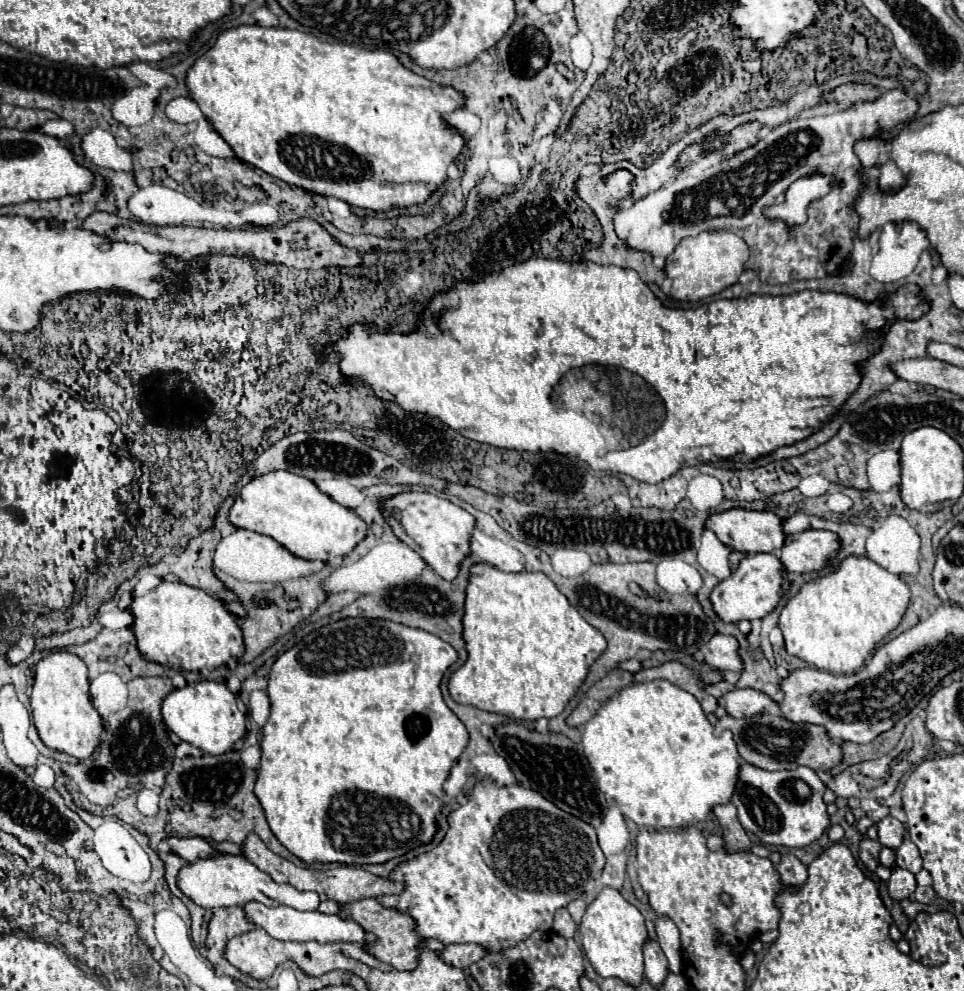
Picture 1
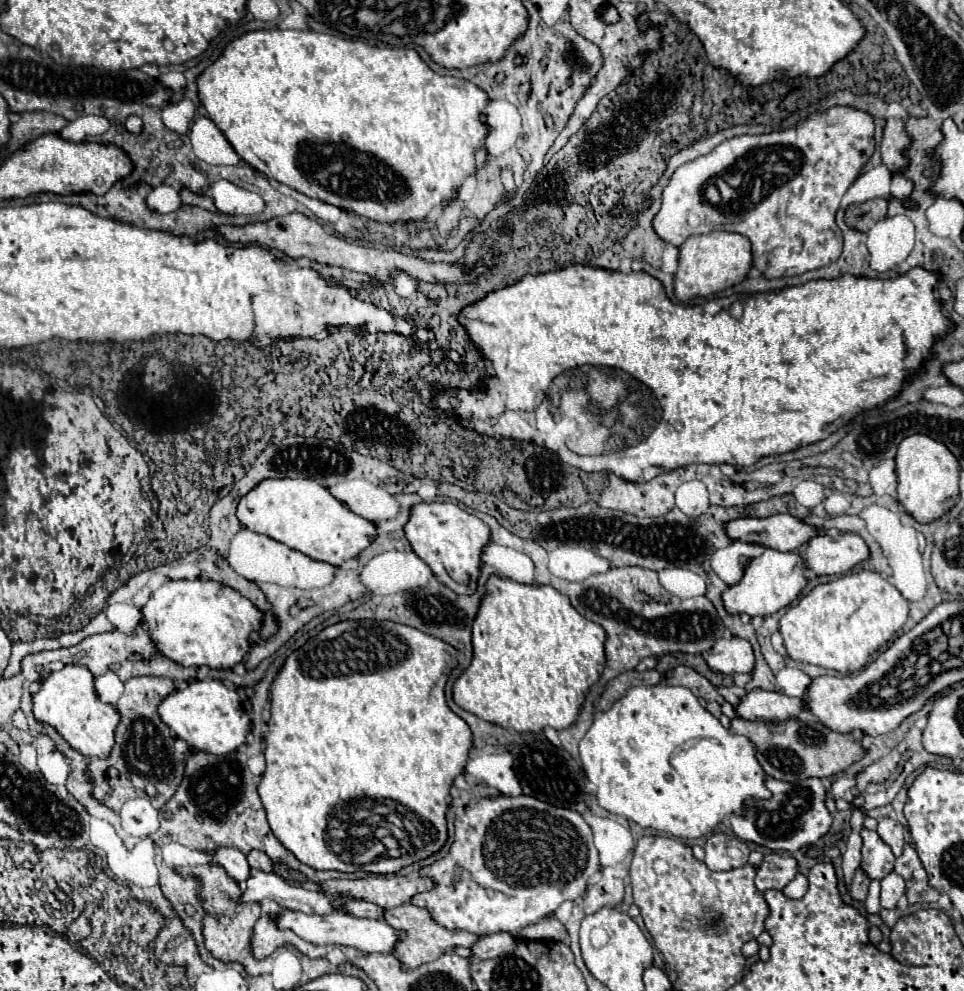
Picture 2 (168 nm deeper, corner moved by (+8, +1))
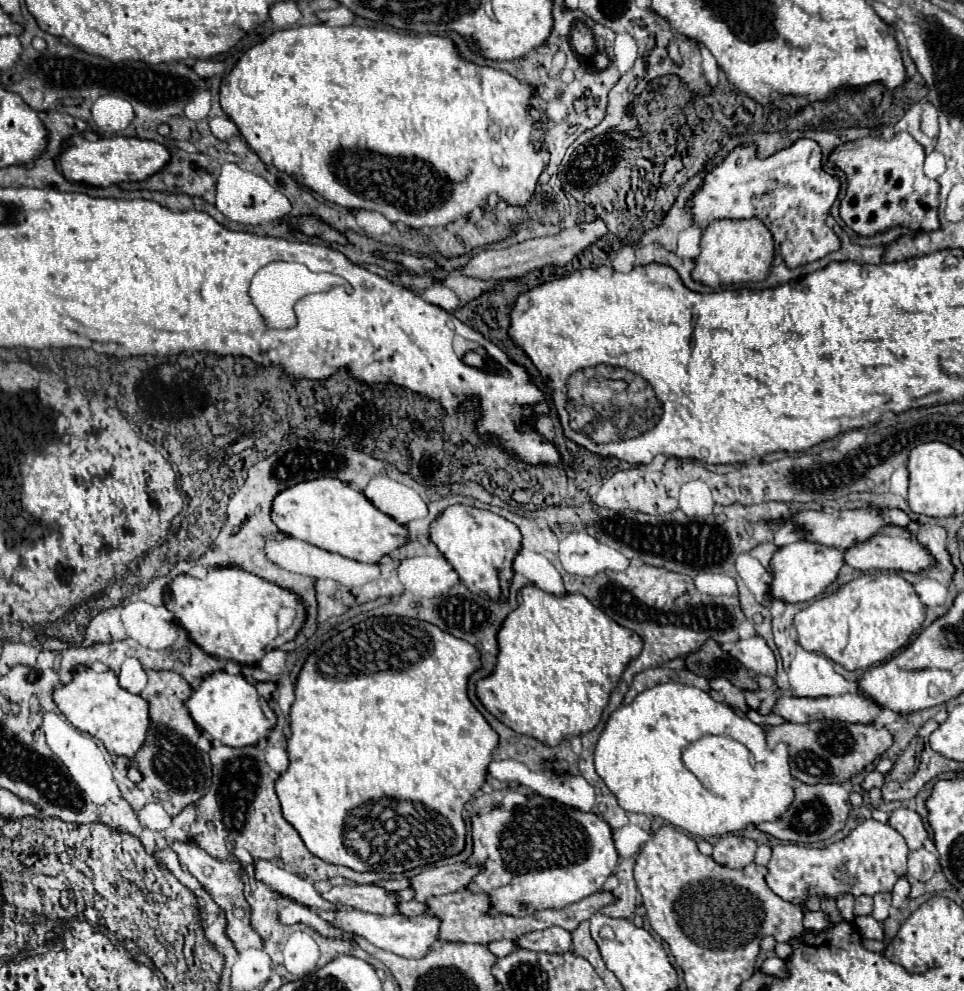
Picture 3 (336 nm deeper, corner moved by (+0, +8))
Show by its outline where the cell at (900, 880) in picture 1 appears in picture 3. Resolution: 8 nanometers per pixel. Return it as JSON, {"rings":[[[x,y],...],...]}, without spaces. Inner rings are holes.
{"rings":[[[900,876],[900,880],[894,884],[894,890],[892,890],[892,906],[900,908],[904,904],[904,900],[908,898],[908,894],[910,894],[908,876]]]}

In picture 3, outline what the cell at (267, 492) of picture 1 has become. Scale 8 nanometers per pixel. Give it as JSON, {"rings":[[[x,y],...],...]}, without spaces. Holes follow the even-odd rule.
{"rings":[[[326,476],[278,492],[272,500],[270,518],[280,532],[358,562],[378,562],[408,538],[406,528],[374,508],[362,492]]]}

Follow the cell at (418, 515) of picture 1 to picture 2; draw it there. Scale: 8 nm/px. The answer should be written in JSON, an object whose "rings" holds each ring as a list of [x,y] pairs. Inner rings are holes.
{"rings":[[[420,503],[412,507],[410,521],[406,523],[406,539],[440,583],[448,585],[458,595],[472,593],[470,583],[480,577],[480,557],[490,541],[490,527],[482,519],[454,503]]]}

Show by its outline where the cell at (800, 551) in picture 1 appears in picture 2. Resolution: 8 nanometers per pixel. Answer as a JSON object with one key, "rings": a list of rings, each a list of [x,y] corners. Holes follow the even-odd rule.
{"rings":[[[822,533],[814,537],[802,551],[808,569],[818,575],[844,575],[870,557],[870,549],[862,537],[854,533]]]}

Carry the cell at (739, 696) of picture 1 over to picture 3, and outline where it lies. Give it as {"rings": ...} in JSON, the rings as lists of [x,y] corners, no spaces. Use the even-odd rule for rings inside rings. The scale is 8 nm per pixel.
{"rings":[[[842,694],[842,696],[820,696],[820,698],[798,698],[798,696],[778,696],[772,714],[782,716],[786,722],[812,722],[812,720],[842,720],[870,724],[878,716],[880,708],[872,704],[862,694]]]}

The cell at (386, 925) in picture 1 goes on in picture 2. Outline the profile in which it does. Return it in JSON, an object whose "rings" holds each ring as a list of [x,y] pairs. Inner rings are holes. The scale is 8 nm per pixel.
{"rings":[[[406,903],[402,907],[394,907],[394,909],[386,909],[384,917],[386,917],[388,925],[392,925],[394,929],[406,929],[406,937],[396,945],[396,957],[402,961],[404,969],[416,969],[432,959],[438,959],[440,955],[448,953],[454,947],[472,947],[472,943],[476,943],[476,939],[480,939],[480,935],[476,935],[476,933],[450,931],[446,927],[440,927],[432,919],[428,909],[416,907],[412,903]]]}

